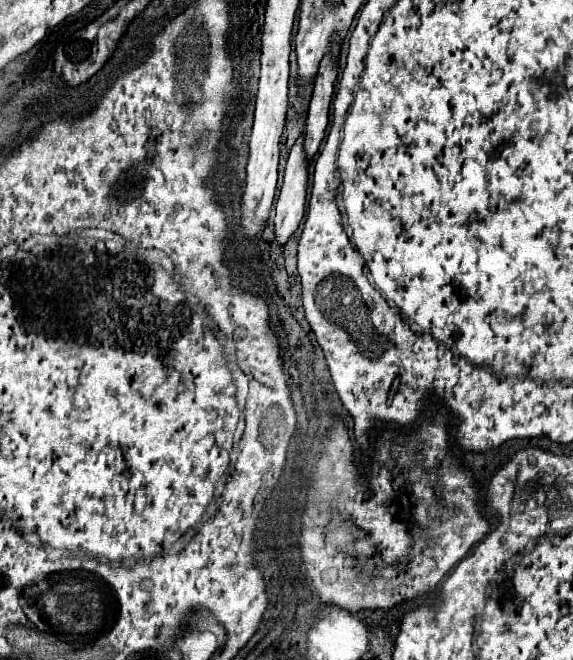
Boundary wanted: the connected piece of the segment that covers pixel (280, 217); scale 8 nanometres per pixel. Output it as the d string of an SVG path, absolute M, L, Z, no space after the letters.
M300 135L290 149L288 163L284 169L284 183L280 187L278 203L274 207L276 241L280 245L288 241L288 237L296 231L298 223L304 217L306 189L308 189L308 165L306 165L306 153L302 153L302 135Z

